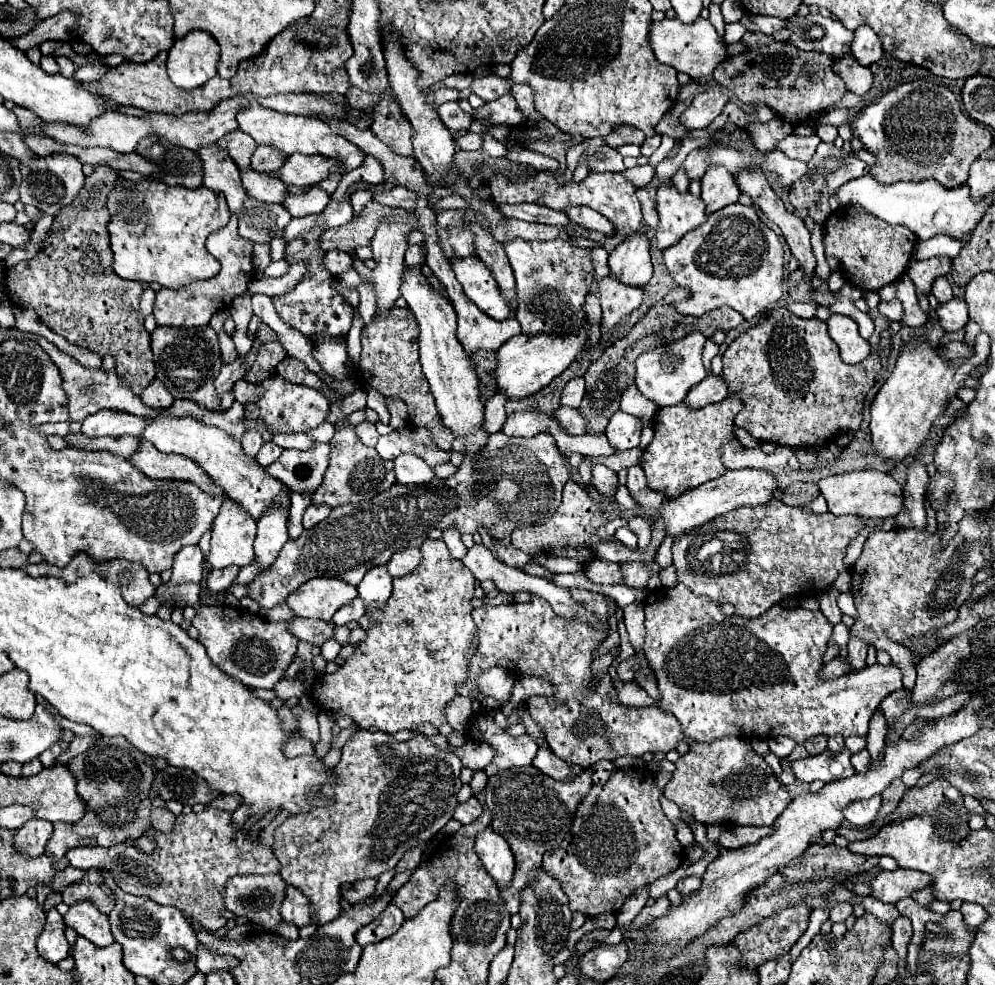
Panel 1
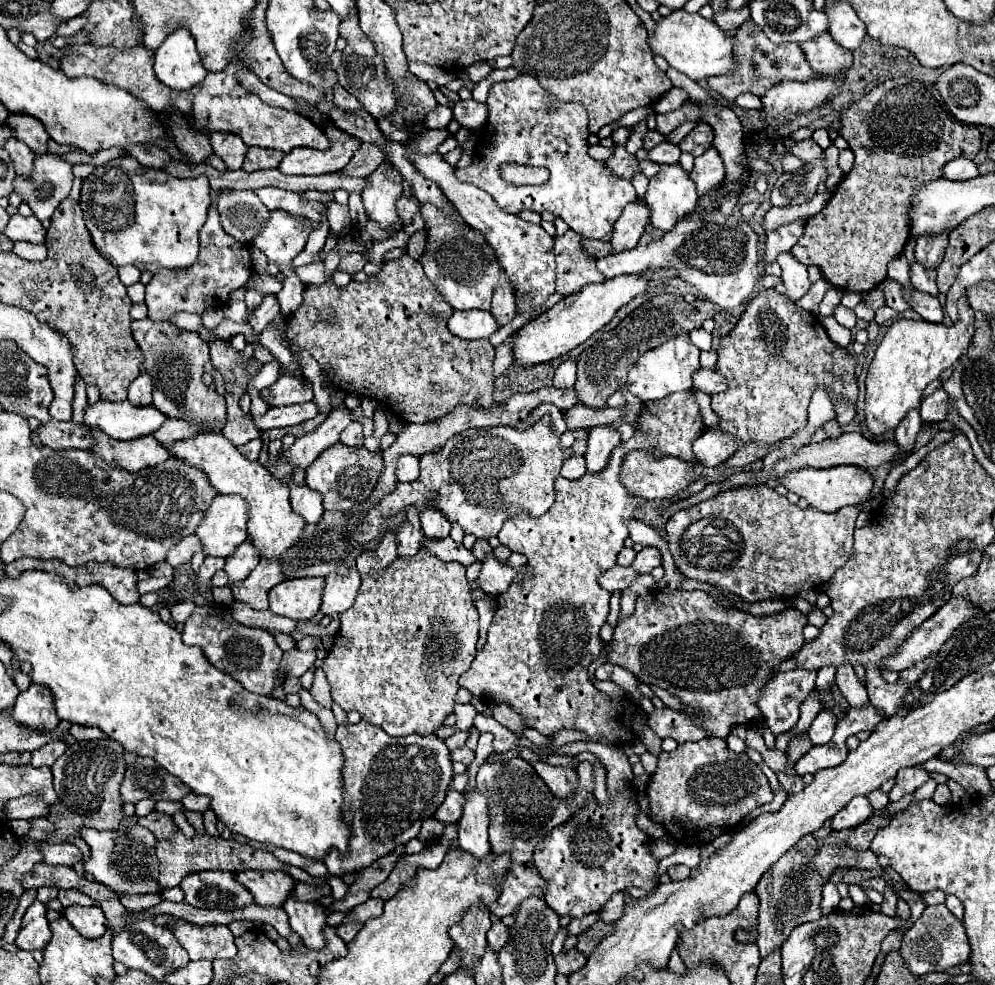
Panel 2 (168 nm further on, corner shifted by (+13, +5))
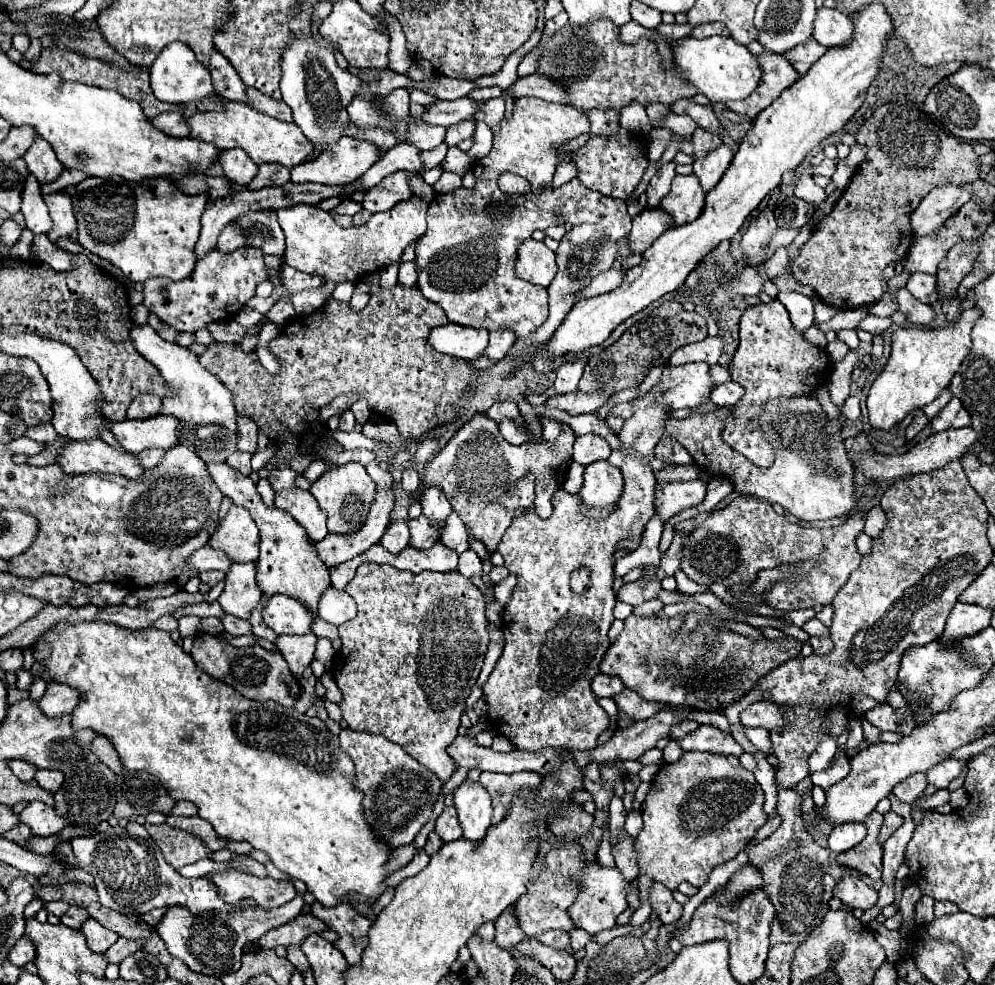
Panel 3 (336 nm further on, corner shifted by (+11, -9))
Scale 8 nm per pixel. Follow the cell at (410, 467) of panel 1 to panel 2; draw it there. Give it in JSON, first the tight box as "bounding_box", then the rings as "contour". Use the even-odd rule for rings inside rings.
{"bounding_box":[395,456,419,482],"contour":[[[399,456],[395,476],[399,482],[413,482],[419,476],[419,458],[417,456]]]}

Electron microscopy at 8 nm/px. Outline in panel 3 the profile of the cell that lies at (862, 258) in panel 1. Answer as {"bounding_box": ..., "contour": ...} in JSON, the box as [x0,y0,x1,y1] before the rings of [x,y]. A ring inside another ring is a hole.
{"bounding_box":[791,102,979,310],"contour":[[[897,102],[883,104],[859,128],[855,138],[859,144],[869,148],[865,160],[857,166],[849,186],[843,190],[833,210],[817,224],[813,236],[801,246],[799,254],[791,260],[791,270],[795,280],[799,284],[813,288],[817,296],[823,298],[825,304],[837,306],[839,310],[869,306],[883,296],[885,266],[903,260],[913,242],[909,214],[935,186],[973,182],[979,178],[977,174],[979,158],[975,156],[973,146],[961,138],[947,134],[937,120],[931,120],[915,104],[907,104],[907,106],[901,106]]]}

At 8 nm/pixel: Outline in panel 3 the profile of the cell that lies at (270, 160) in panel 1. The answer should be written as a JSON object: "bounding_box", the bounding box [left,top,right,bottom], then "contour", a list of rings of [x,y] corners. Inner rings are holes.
{"bounding_box":[249,164,289,190],"contour":[[[261,164],[259,174],[249,182],[249,190],[259,190],[267,186],[283,186],[289,182],[289,168],[281,164]]]}

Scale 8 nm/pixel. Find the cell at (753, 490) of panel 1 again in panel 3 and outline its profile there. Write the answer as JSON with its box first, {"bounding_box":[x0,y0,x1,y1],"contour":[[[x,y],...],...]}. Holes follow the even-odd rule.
{"bounding_box":[855,426,977,482],"contour":[[[971,426],[967,428],[957,428],[957,430],[945,430],[939,434],[933,434],[927,438],[927,442],[911,446],[911,450],[907,450],[905,454],[899,456],[885,456],[885,454],[861,454],[859,458],[855,458],[855,466],[863,470],[863,474],[869,480],[881,482],[881,480],[891,480],[891,478],[901,478],[901,476],[909,476],[909,474],[919,474],[919,472],[933,472],[943,468],[945,464],[949,464],[955,458],[961,458],[965,452],[969,452],[973,448],[973,444],[977,442],[977,434]]]}

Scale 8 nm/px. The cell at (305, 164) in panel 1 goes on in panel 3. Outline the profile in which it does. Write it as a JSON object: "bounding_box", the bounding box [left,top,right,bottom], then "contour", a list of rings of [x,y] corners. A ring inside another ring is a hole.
{"bounding_box":[291,136,381,186],"contour":[[[343,136],[335,146],[331,146],[331,150],[319,154],[319,158],[293,166],[291,168],[291,182],[297,182],[297,184],[317,182],[317,184],[331,184],[331,186],[347,186],[347,184],[359,180],[379,158],[381,158],[379,148],[373,142]]]}

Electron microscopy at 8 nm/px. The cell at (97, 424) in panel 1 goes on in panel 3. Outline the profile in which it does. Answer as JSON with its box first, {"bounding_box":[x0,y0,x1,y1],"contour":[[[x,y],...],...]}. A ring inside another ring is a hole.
{"bounding_box":[111,416,177,454],"contour":[[[153,416],[147,420],[123,420],[111,424],[111,432],[127,452],[137,454],[145,448],[169,450],[177,446],[177,424],[177,418]]]}

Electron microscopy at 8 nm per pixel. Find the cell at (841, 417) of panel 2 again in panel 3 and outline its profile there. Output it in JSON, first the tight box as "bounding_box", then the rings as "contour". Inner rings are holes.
{"bounding_box":[843,396,861,420],"contour":[[[857,396],[847,398],[847,402],[843,404],[843,414],[847,416],[847,420],[857,420],[857,418],[861,416],[861,410],[859,410],[859,398],[857,398]]]}

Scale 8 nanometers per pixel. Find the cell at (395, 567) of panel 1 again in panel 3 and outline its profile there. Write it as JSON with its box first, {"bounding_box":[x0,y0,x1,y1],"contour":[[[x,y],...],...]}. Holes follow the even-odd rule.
{"bounding_box":[409,516,441,550],"contour":[[[419,516],[415,520],[409,520],[409,528],[411,528],[411,542],[409,544],[413,548],[419,548],[419,550],[427,550],[441,536],[439,526],[427,522],[427,518],[423,518],[423,516]]]}

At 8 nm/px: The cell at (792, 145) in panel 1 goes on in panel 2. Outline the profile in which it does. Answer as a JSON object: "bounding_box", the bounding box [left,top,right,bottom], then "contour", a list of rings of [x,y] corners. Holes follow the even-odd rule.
{"bounding_box":[785,138,821,162],"contour":[[[813,138],[801,140],[801,142],[787,140],[787,142],[785,142],[785,148],[787,148],[787,152],[795,154],[795,156],[801,158],[803,162],[813,162],[813,160],[819,156],[819,152],[821,152],[821,148],[817,146],[817,142],[815,142]]]}

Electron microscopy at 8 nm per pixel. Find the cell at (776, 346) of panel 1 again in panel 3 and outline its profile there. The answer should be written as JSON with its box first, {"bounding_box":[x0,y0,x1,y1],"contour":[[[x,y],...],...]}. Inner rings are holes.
{"bounding_box":[723,300,831,468],"contour":[[[779,300],[747,306],[747,310],[741,316],[739,328],[741,342],[729,364],[729,370],[731,380],[739,382],[745,388],[745,394],[733,406],[733,418],[727,422],[723,430],[723,440],[735,452],[749,458],[753,464],[767,468],[773,464],[775,450],[759,430],[755,416],[767,404],[767,400],[813,394],[813,390],[829,378],[831,360],[823,348],[809,344],[803,338],[803,334],[791,326],[791,320],[787,318],[787,308]]]}

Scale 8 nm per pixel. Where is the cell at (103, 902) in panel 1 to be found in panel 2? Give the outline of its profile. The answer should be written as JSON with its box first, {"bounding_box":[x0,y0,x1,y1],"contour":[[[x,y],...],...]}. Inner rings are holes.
{"bounding_box":[59,890,95,906],"contour":[[[59,890],[59,902],[63,904],[63,906],[73,906],[73,904],[79,904],[79,906],[93,906],[95,902],[89,898],[89,896],[85,896],[83,892],[79,892],[79,890]]]}

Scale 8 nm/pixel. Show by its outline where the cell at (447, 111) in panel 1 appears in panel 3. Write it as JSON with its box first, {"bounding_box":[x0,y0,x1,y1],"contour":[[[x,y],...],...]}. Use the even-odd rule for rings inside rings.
{"bounding_box":[405,120,445,150],"contour":[[[417,120],[409,126],[405,140],[419,150],[433,150],[443,142],[443,138],[445,138],[443,126],[427,126],[425,122]]]}

